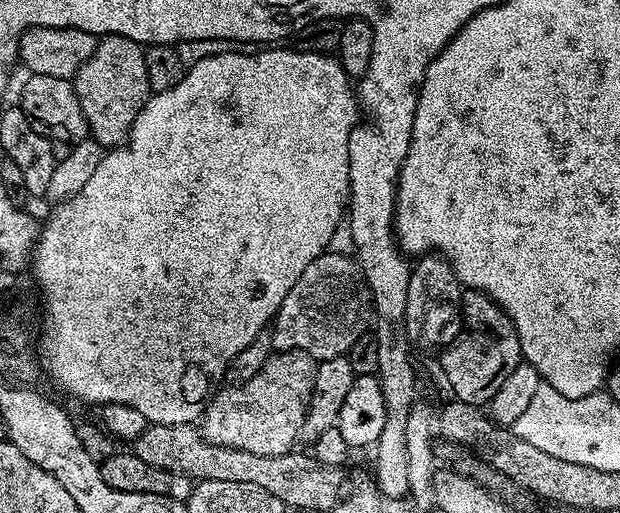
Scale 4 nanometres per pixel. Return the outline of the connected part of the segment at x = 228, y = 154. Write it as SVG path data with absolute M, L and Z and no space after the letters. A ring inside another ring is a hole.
M273 45L268 49L254 50L252 55L232 51L215 57L203 57L203 61L187 68L183 81L179 81L179 85L166 91L150 94L143 109L135 117L127 142L116 149L106 150L102 154L91 181L87 181L87 185L83 185L83 189L79 189L79 193L75 193L70 199L60 200L54 206L57 208L50 213L49 220L43 223L39 231L37 245L31 256L33 275L37 278L38 289L41 290L41 307L45 310L45 316L41 319L39 363L44 374L46 371L67 394L74 395L75 398L82 399L85 403L97 403L96 405L106 403L131 405L131 409L143 413L146 424L179 425L180 423L193 423L200 420L201 412L214 390L213 383L220 384L225 379L225 370L229 368L230 361L239 353L243 353L243 349L247 349L247 345L251 345L251 341L258 339L270 326L271 321L277 318L277 310L283 305L283 297L287 297L287 293L291 293L291 285L295 285L295 281L299 281L299 277L303 277L303 269L307 269L307 265L311 265L311 261L315 261L315 257L324 255L329 251L331 237L337 226L346 218L349 205L349 138L353 128L359 122L359 100L349 75L341 68L341 64L332 54L320 55L314 51L298 51L286 47L285 45Z

